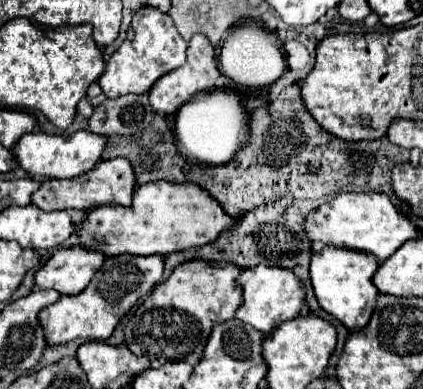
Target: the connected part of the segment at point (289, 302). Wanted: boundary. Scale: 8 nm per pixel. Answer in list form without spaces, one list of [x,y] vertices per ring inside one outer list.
[[[258,264],[254,268],[246,268],[238,276],[238,284],[242,288],[242,306],[236,312],[236,318],[242,320],[244,324],[250,324],[252,328],[260,330],[262,334],[272,332],[278,324],[296,318],[302,304],[304,304],[304,288],[302,282],[294,276],[294,272],[286,268],[276,268],[276,266],[266,266]]]

